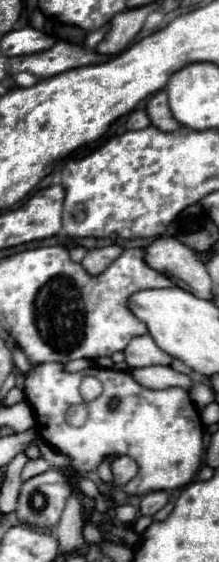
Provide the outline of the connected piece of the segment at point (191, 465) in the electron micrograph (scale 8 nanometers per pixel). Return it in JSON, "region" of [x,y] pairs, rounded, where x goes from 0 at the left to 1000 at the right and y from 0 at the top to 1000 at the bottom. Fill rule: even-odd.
{"region":[[[183,648],[155,651],[155,662],[119,669],[119,712],[146,719],[164,733],[164,765],[192,776],[210,790],[228,790],[247,801],[301,808],[320,815],[320,826],[347,840],[429,840],[447,829],[484,819],[484,811],[594,811],[630,822],[630,843],[566,865],[584,879],[676,879],[703,872],[785,872],[849,865],[895,847],[913,826],[922,826],[922,758],[886,737],[904,730],[877,722],[877,712],[840,690],[749,690],[749,694],[694,694],[639,687],[594,662],[548,658],[457,658],[457,655],[402,655],[347,665],[311,665],[283,658],[283,648]],[[393,669],[429,669],[466,680],[475,701],[420,715],[384,715],[365,705],[365,680]],[[539,712],[530,726],[502,726],[502,715]],[[347,726],[393,730],[384,751],[356,758],[338,747],[320,747],[320,733]]]}

